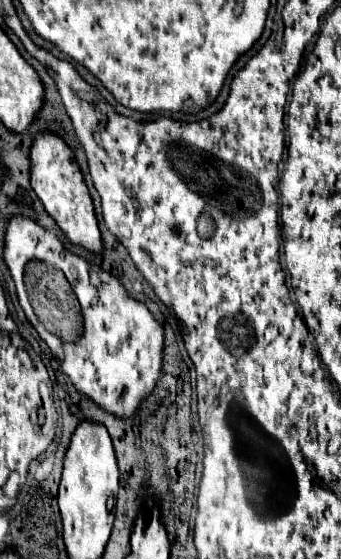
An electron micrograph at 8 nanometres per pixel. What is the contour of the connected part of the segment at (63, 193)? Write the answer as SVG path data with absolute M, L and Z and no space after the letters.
M44 133L36 135L30 145L30 185L40 197L42 205L46 207L48 215L58 223L58 227L66 233L66 237L86 247L88 251L100 253L102 251L102 239L100 229L96 223L92 199L88 193L88 187L84 183L84 177L78 169L78 163L74 163L74 153L64 143L64 139L56 133Z

